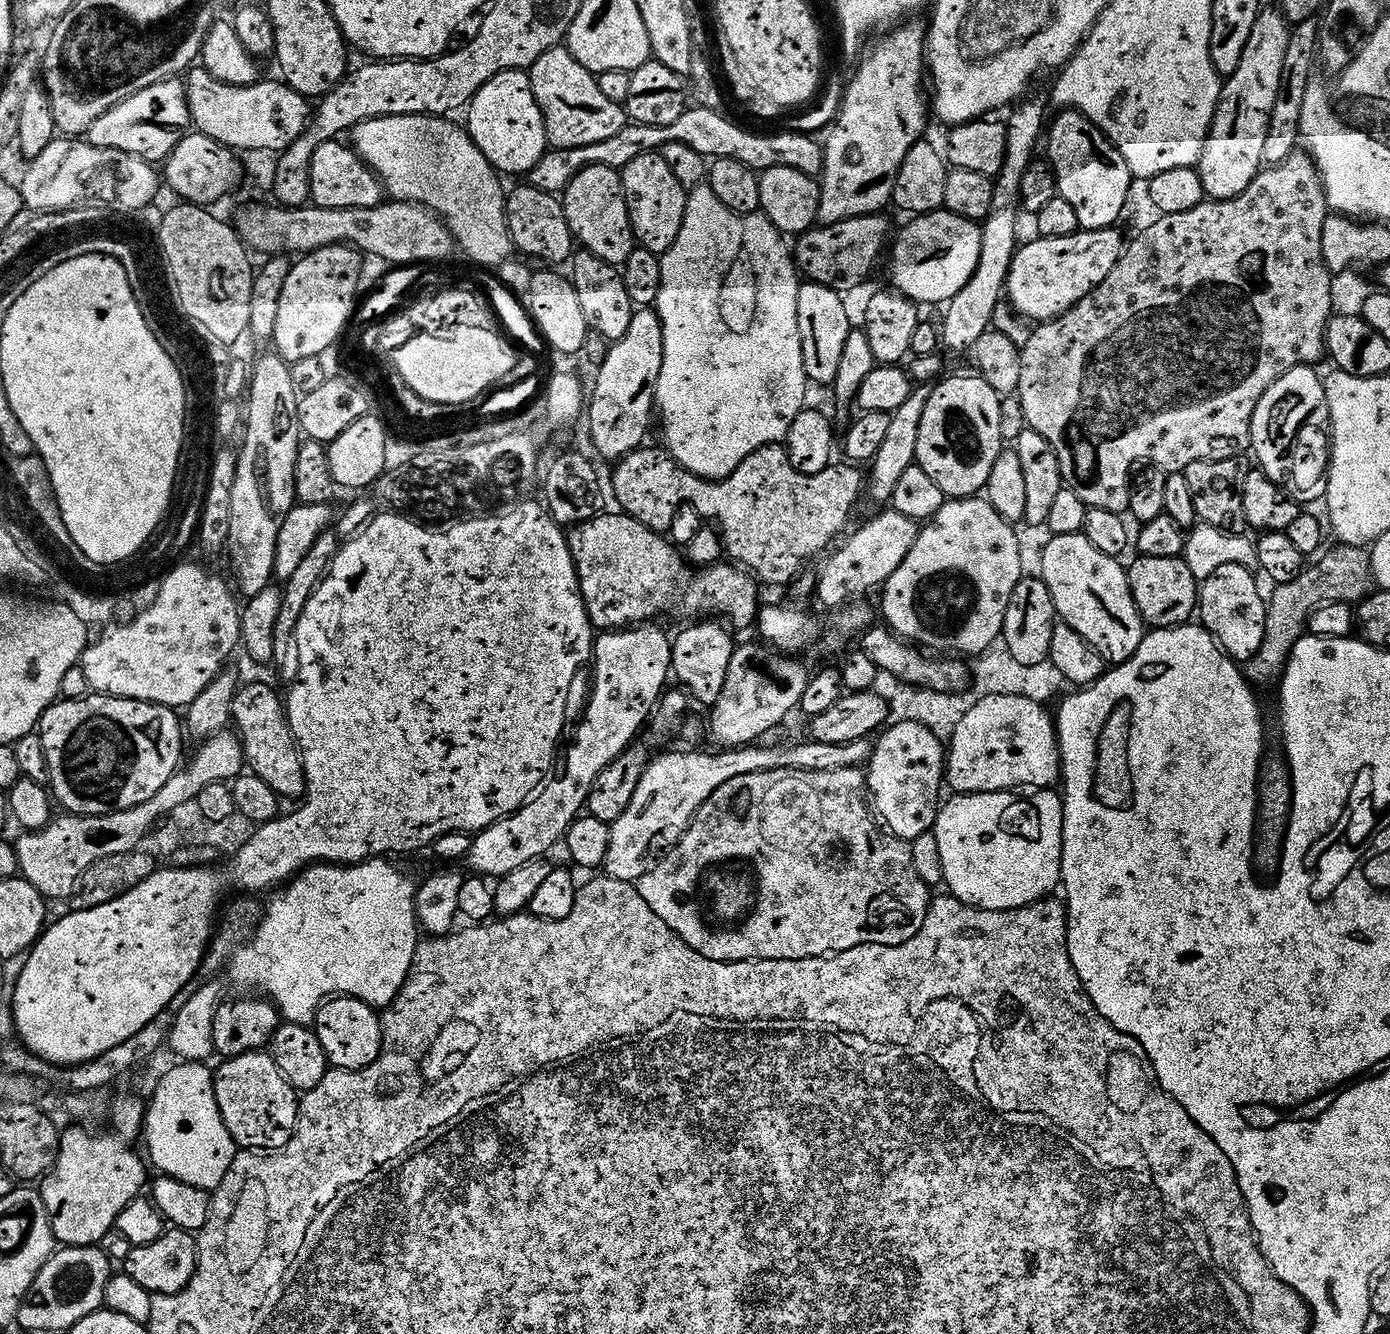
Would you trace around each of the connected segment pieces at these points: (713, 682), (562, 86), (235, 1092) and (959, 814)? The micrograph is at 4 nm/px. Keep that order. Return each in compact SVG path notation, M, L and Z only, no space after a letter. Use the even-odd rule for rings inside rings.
M700 618L695 622L688 622L688 625L677 636L671 637L671 675L681 684L677 685L693 701L701 700L705 706L711 706L721 693L722 682L725 681L727 666L734 647L734 639L732 640L731 634L733 635L719 619Z
M567 47L548 48L538 54L536 61L526 71L544 119L544 139L551 147L590 146L590 142L602 142L602 138L610 138L610 134L622 130L626 123L623 107L610 102L610 98L598 90L594 73L573 58Z
M257 1050L219 1061L212 1073L214 1098L222 1122L244 1150L275 1150L282 1147L296 1128L298 1093L282 1078L267 1051Z
M1038 788L1029 791L1029 796L1019 796L1016 790L1005 790L1003 792L966 792L963 794L952 794L941 803L939 812L936 813L934 831L938 838L938 855L942 857L942 881L943 887L951 895L962 901L963 904L972 904L975 908L989 908L990 910L1002 910L1003 908L1021 908L1032 904L1035 900L1043 900L1049 895L1052 887L1060 884L1060 859L1062 858L1062 814L1064 813L1064 802L1059 791L1052 788Z

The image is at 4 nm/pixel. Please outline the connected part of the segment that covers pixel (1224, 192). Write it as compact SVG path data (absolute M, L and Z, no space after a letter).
M1261 7L1250 29L1250 38L1246 38L1242 58L1238 58L1237 68L1221 83L1220 100L1194 165L1205 197L1232 200L1250 186L1260 171L1268 115L1270 106L1274 106L1274 94L1278 94L1278 78L1282 78L1282 57L1286 54L1289 31L1289 21L1284 19L1279 7Z

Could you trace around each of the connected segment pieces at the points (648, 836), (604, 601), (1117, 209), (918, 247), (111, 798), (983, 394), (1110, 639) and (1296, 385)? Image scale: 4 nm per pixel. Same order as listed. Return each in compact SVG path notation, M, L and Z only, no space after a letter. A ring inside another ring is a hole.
M868 736L860 737L844 744L834 742L818 742L805 739L804 744L794 744L790 748L762 748L758 742L745 744L739 747L729 747L718 750L720 752L710 754L698 752L696 748L686 748L686 751L670 750L658 756L653 755L639 776L638 785L635 786L630 802L625 810L609 825L611 830L610 842L606 852L602 868L605 875L618 878L622 881L635 882L642 874L646 874L653 868L657 861L676 847L682 834L688 828L692 816L722 783L729 781L738 774L754 774L766 770L778 770L779 768L793 768L794 770L830 770L831 768L854 768L863 765L872 752L873 741Z
M619 510L582 521L573 532L567 533L567 538L593 629L639 626L680 607L684 607L688 618L711 614L723 618L733 629L748 628L751 624L753 627L757 619L762 604L756 597L758 584L743 567L717 562L697 567L692 576L693 569L686 563L681 549L667 535L642 526L642 522Z
M1065 108L1055 113L1057 116L1051 117L1050 123L1046 128L1046 144L1048 140L1048 153L1046 159L1052 166L1052 173L1056 179L1056 195L1066 198L1066 202L1070 202L1070 206L1074 206L1074 214L1078 214L1078 222L1081 229L1089 228L1090 230L1098 230L1099 228L1110 228L1117 223L1116 219L1124 212L1124 203L1128 200L1128 191L1132 188L1134 177L1131 170L1126 166L1126 162L1122 158L1122 154L1118 154L1118 150L1111 144L1110 141L1104 136L1102 130L1098 130L1092 123L1083 116L1081 112L1076 111L1075 108Z
M947 210L916 214L909 220L912 221L897 236L895 233L890 244L891 287L917 305L943 305L966 286L970 274L974 274L974 266L978 266L980 229L977 221Z
M98 691L86 696L57 699L40 716L38 731L42 738L42 754L46 754L47 787L55 803L64 807L61 809L77 816L126 810L138 806L138 802L154 798L162 782L181 767L180 751L186 741L177 709L169 708L167 704L110 696Z
M945 375L933 387L930 398L926 398L926 410L922 410L922 422L918 422L914 463L938 482L948 498L977 495L986 478L990 478L990 466L994 466L994 458L998 458L1002 447L999 434L1001 397L980 375L971 375Z
M1083 531L1049 535L1042 550L1040 579L1046 582L1056 615L1069 624L1109 665L1126 662L1138 650L1146 625L1134 606L1125 565L1114 556L1102 554L1085 538Z
M1299 364L1286 370L1258 398L1254 406L1254 414L1250 422L1250 452L1256 455L1255 467L1270 478L1289 500L1320 500L1328 485L1328 462L1330 459L1330 421L1328 419L1328 403L1324 397L1324 381L1315 367Z

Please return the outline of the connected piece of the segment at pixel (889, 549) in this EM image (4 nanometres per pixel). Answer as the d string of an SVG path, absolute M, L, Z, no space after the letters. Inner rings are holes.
M890 506L885 507L885 512L872 517L861 528L852 533L849 531L843 537L845 540L841 548L833 547L827 553L828 561L821 566L820 573L815 573L814 576L815 599L820 599L828 610L835 610L841 604L863 597L863 592L870 591L872 587L875 589L883 585L890 578L890 574L898 570L910 546L914 546L917 531L917 521L906 518L906 514L898 514Z

